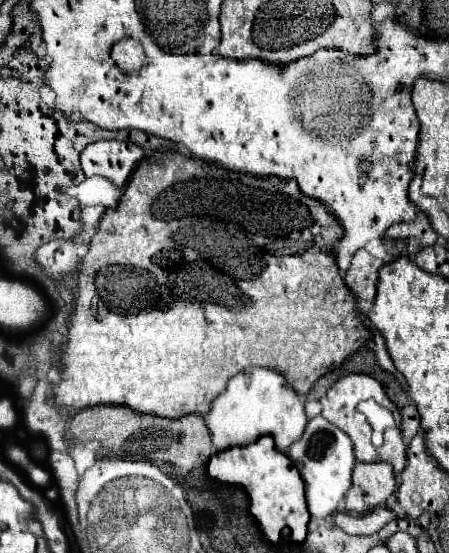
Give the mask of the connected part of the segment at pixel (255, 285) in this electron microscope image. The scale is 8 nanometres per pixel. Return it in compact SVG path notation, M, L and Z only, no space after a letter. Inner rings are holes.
M154 152L140 160L136 172L126 184L124 196L114 210L106 210L100 220L100 228L90 242L90 250L84 256L78 270L76 288L76 308L68 332L68 342L64 344L64 360L60 368L60 382L54 384L54 402L68 408L70 412L80 412L88 406L98 404L122 404L142 414L156 414L164 418L180 418L184 414L208 414L210 402L222 394L226 382L238 372L264 366L282 372L288 384L294 386L298 394L308 394L312 384L334 370L354 352L368 344L372 338L370 328L364 324L362 314L356 310L356 298L346 286L340 268L336 264L334 246L342 240L342 228L334 214L316 198L308 198L298 190L294 180L282 180L276 176L256 178L242 172L224 170L222 166L202 162L198 158L188 158L180 152Z

